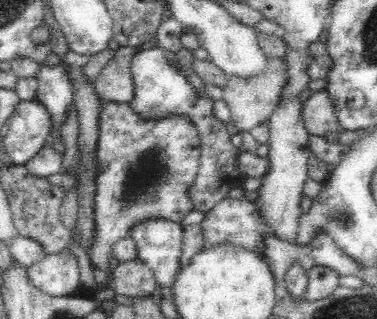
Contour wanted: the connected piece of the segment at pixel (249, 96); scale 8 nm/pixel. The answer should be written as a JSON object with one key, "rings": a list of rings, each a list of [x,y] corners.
{"rings":[[[268,57],[269,66],[252,77],[228,76],[225,83],[222,99],[227,103],[231,120],[241,131],[251,131],[254,127],[266,122],[277,108],[281,90],[287,78],[287,65],[284,57]]]}

